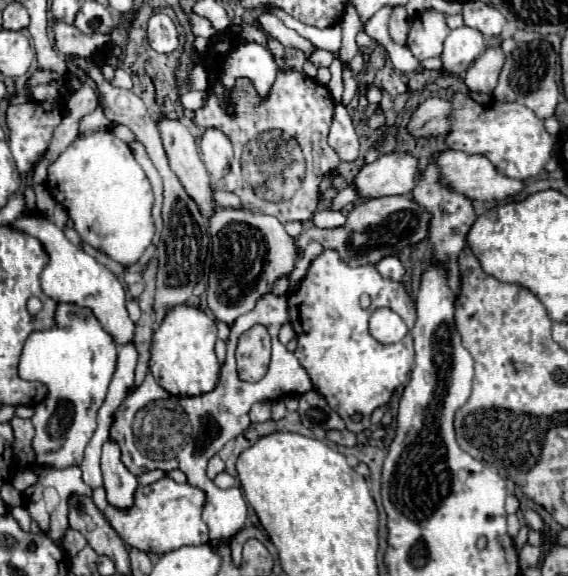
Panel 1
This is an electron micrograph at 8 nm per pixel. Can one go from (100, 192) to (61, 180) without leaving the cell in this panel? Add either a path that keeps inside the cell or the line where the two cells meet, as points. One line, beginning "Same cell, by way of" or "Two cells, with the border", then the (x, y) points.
Same cell, by way of (80, 184)

